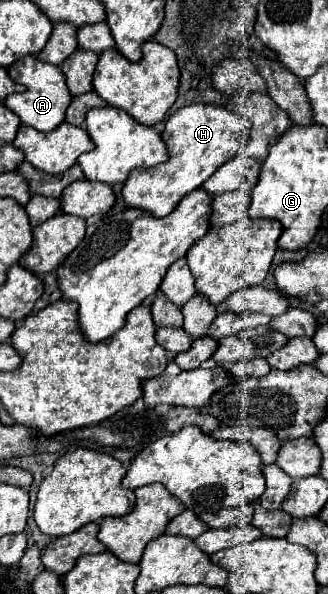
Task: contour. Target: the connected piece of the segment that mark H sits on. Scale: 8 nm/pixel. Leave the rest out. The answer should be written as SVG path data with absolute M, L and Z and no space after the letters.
M193 103L175 111L167 119L165 131L161 133L165 145L169 147L169 161L151 169L131 171L127 183L123 185L125 203L129 207L149 211L155 217L169 215L187 193L201 187L223 163L237 155L241 139L247 139L249 133L249 119L239 117L221 105Z

